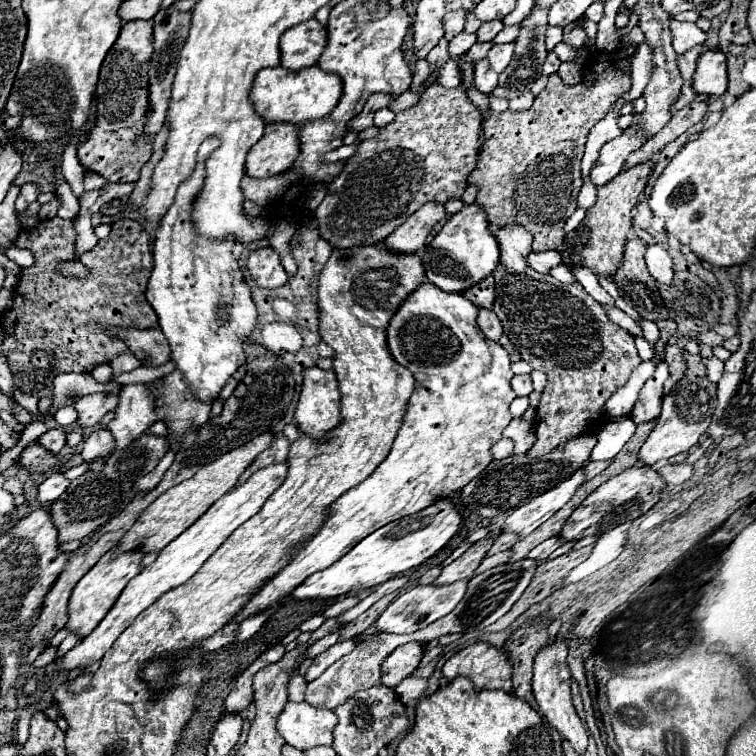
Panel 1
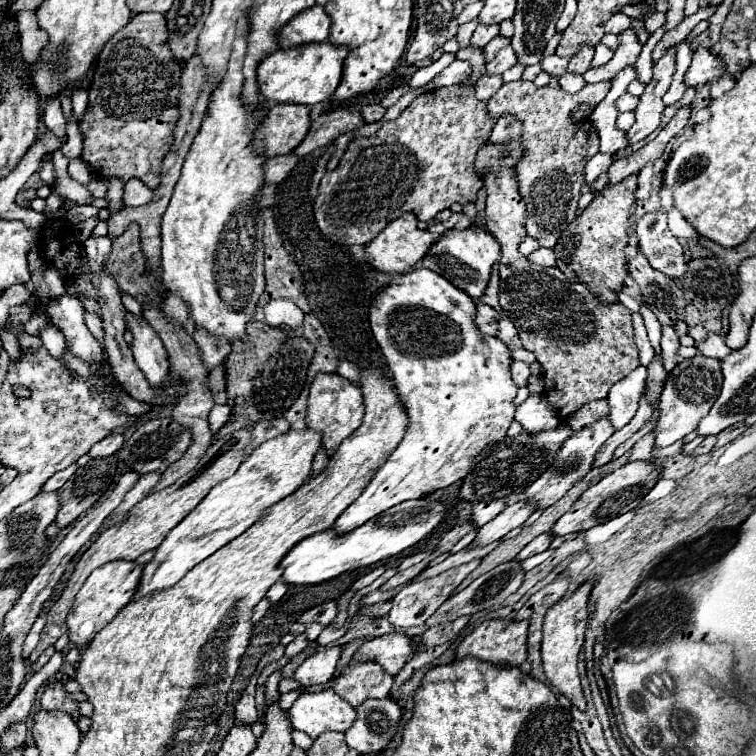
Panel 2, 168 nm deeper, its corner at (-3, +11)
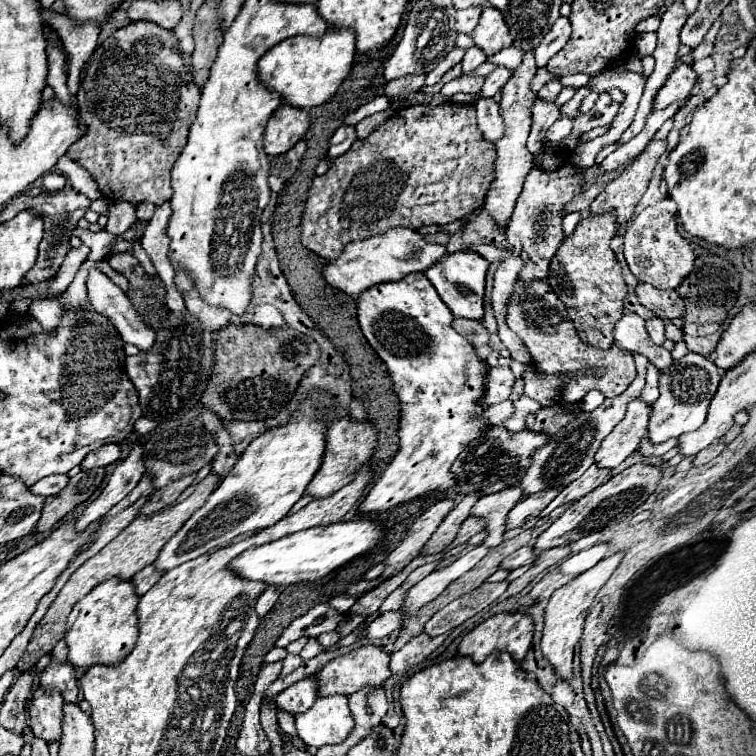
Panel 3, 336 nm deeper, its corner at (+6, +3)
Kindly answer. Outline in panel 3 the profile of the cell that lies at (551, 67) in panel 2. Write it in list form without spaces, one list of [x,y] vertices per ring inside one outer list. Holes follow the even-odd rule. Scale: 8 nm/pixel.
[[[552,79],[552,81],[548,81],[540,91],[538,91],[538,97],[542,97],[542,99],[546,99],[546,101],[554,101],[556,99],[556,95],[560,93],[560,89],[562,89],[562,85],[560,85],[560,79]]]

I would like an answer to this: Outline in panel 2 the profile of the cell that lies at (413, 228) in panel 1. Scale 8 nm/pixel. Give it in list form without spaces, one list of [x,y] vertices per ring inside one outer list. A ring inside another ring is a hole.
[[[413,213],[401,215],[397,221],[391,221],[385,231],[381,231],[369,245],[365,245],[365,261],[381,273],[389,275],[403,275],[405,271],[411,271],[415,263],[419,263],[425,257],[425,251],[429,251],[429,245],[437,241],[437,235],[431,235],[429,231],[415,229],[417,217]]]

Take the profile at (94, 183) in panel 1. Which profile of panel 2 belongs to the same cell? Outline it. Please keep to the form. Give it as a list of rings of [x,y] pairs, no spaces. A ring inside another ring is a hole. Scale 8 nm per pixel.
[[[115,177],[107,179],[105,181],[109,185],[109,193],[107,193],[107,201],[109,201],[109,211],[113,213],[115,209],[121,209],[125,203],[123,203],[123,183]]]

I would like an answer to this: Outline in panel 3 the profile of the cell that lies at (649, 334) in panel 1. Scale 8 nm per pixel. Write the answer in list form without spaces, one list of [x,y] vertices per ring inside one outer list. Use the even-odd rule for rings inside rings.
[[[640,397],[628,403],[624,419],[612,429],[612,433],[602,441],[596,451],[596,463],[606,469],[618,467],[632,451],[638,449],[640,441],[648,435],[648,421],[652,415],[652,407]]]

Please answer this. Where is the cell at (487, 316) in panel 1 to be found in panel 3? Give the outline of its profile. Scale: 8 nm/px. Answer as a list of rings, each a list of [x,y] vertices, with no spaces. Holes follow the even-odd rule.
[[[454,319],[452,327],[460,335],[464,335],[474,347],[480,347],[480,345],[488,343],[488,331],[484,329],[484,325],[480,321],[474,321],[474,319]]]

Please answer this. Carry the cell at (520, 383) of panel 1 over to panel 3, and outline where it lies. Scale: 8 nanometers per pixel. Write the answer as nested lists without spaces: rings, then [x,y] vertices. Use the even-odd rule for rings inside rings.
[[[492,367],[488,369],[488,389],[484,393],[484,403],[494,405],[510,397],[514,385],[514,375],[510,367]]]

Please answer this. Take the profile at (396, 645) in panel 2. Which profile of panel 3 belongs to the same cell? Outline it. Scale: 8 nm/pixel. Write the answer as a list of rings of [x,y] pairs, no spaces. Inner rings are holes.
[[[364,645],[360,649],[354,649],[346,655],[336,657],[334,661],[330,661],[328,665],[324,665],[324,669],[320,669],[316,673],[318,679],[318,695],[350,695],[356,689],[362,687],[382,687],[382,683],[392,675],[390,671],[390,653],[384,651],[382,647],[374,647],[374,645]]]

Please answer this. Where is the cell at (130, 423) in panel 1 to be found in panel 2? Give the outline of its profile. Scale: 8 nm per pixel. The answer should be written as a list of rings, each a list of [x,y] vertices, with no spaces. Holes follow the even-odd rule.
[[[127,311],[125,323],[127,323],[127,331],[133,333],[131,349],[139,369],[145,373],[147,381],[153,387],[159,385],[169,371],[167,349],[161,345],[161,339],[157,337],[157,333],[153,333],[153,327],[149,325],[149,321],[145,321],[143,315],[137,317]]]

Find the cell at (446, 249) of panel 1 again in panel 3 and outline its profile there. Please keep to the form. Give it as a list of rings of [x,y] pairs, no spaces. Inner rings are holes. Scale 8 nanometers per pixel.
[[[456,251],[448,253],[442,261],[434,263],[426,269],[426,277],[436,287],[442,301],[448,305],[448,309],[454,313],[454,317],[468,317],[468,319],[482,319],[484,307],[484,277],[490,263],[480,257],[476,251]]]

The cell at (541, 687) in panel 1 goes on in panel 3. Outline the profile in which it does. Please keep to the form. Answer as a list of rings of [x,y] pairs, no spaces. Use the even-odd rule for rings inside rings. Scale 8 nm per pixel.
[[[622,553],[610,555],[610,557],[602,559],[600,563],[596,563],[592,569],[588,569],[586,573],[582,573],[576,579],[572,579],[570,583],[566,583],[564,587],[556,589],[556,593],[552,593],[546,613],[544,613],[544,631],[542,631],[540,649],[542,649],[544,659],[552,665],[558,679],[562,679],[562,681],[572,679],[572,657],[574,657],[574,649],[582,637],[584,619],[588,615],[588,609],[590,609],[596,593],[610,579],[610,575],[614,573],[614,569],[618,567],[620,561],[622,561]]]

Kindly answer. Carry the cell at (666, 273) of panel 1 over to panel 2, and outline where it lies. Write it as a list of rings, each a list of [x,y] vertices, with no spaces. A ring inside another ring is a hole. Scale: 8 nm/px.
[[[645,213],[639,219],[635,233],[639,241],[639,251],[647,257],[653,269],[665,273],[671,279],[683,277],[683,273],[687,271],[687,263],[679,239],[667,227],[667,213]]]

